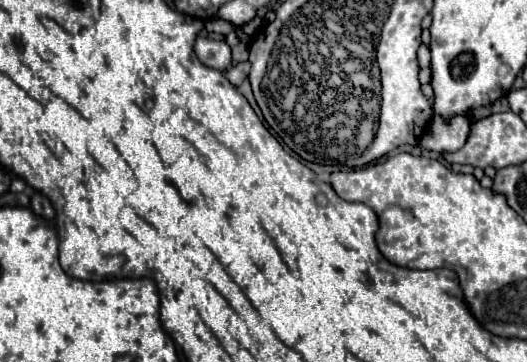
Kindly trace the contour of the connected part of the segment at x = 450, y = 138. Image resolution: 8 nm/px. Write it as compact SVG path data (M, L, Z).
M455 115L449 121L443 117L435 117L431 125L431 133L421 139L421 147L437 153L453 153L461 149L469 137L471 121L465 115Z

